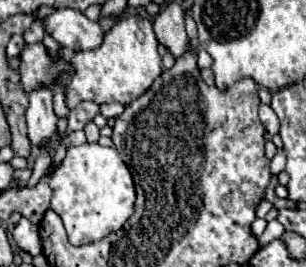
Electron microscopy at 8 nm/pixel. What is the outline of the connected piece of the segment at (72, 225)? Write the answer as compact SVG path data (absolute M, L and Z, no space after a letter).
M100 144L72 146L66 152L64 162L54 170L50 178L52 210L62 218L68 240L74 246L98 242L120 230L130 214L134 214L134 182L128 166L122 162L118 150L104 148Z

